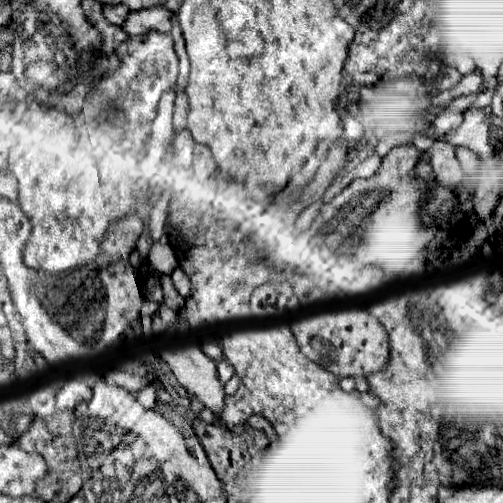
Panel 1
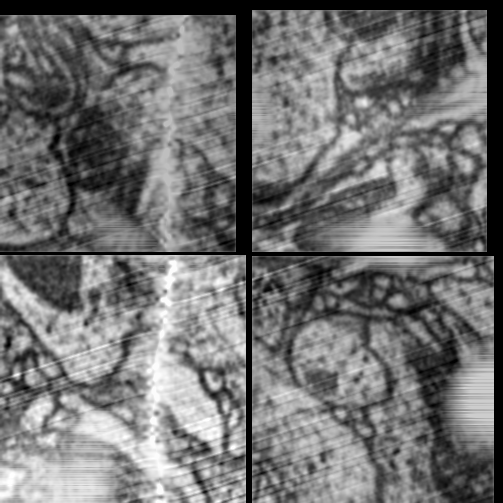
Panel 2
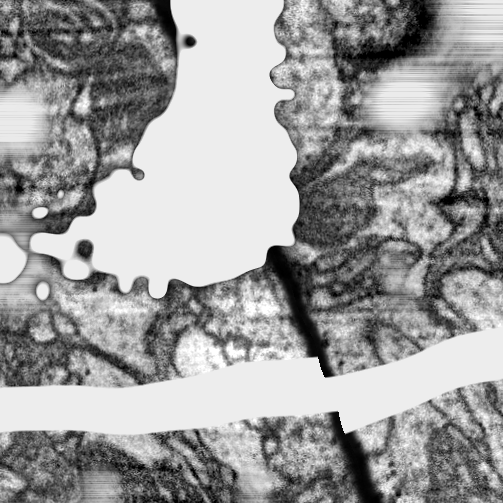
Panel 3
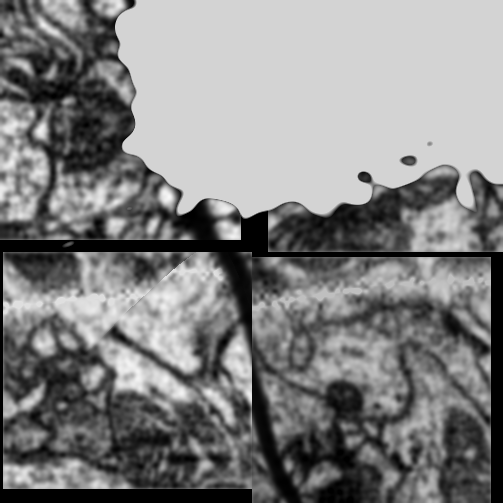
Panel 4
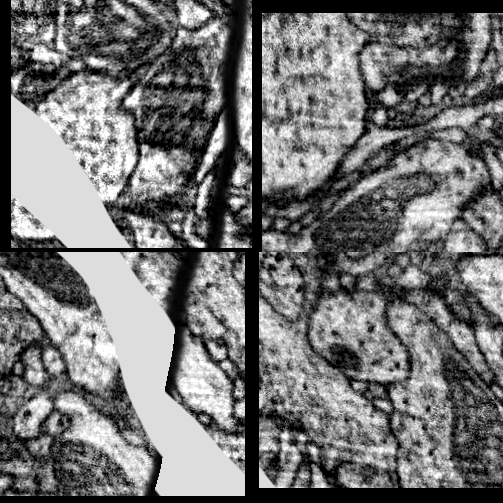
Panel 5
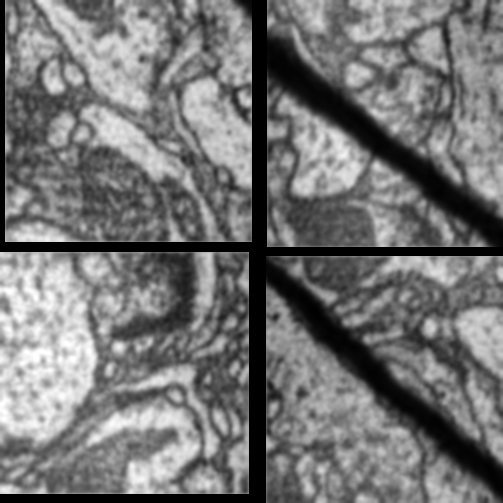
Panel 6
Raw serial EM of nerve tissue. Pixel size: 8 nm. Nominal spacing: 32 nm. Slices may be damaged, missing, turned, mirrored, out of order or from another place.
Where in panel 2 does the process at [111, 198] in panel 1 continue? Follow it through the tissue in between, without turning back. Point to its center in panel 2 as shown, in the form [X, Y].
[104, 144]

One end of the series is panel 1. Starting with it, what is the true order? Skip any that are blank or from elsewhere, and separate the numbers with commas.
1, 2, 5, 6, 3, 4

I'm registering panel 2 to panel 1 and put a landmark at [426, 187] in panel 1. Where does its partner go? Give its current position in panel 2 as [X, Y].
[418, 187]

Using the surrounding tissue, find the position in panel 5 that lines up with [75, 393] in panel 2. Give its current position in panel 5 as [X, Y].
[75, 394]

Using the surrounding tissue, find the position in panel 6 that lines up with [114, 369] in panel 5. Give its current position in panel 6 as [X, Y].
[137, 78]

